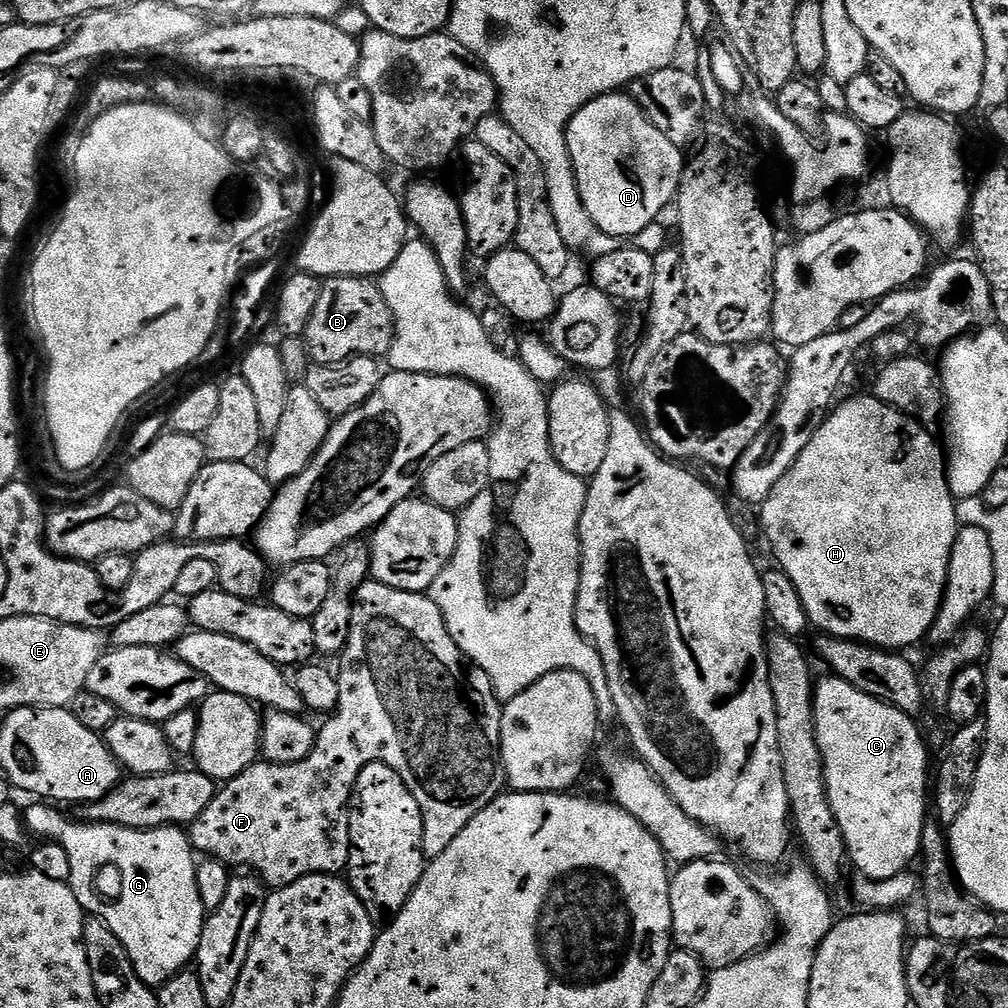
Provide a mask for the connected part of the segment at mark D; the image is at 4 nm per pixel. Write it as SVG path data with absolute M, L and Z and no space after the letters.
M620 90L608 92L605 96L594 98L586 106L582 106L574 114L572 121L568 123L568 130L566 133L566 156L567 159L572 161L572 169L576 175L576 181L578 182L578 194L582 198L584 209L590 214L590 218L594 218L594 222L607 236L615 236L617 238L639 236L642 230L646 230L646 226L655 224L661 219L660 215L663 214L664 207L666 207L667 204L669 207L669 205L675 201L680 190L680 177L684 175L684 165L686 163L686 156L683 156L680 152L683 152L681 145L670 142L670 138L666 138L666 134L662 134L662 130L658 130L658 126L654 126L648 121L646 114L638 106L638 102L634 102L631 95L625 94Z

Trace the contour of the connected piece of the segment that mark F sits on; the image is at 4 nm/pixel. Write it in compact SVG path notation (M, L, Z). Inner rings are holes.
M369 579L356 589L354 603L352 605L352 633L348 639L348 646L339 657L338 679L340 681L340 705L335 713L327 717L324 725L319 725L316 734L316 749L302 762L293 764L269 764L257 762L250 765L242 774L227 781L217 791L215 798L202 810L202 814L187 829L188 839L192 847L201 857L221 860L223 864L233 869L251 870L264 881L269 889L275 890L282 886L290 886L290 882L298 882L303 876L318 876L321 874L340 874L347 869L348 851L350 842L350 822L348 814L350 801L356 786L358 774L367 764L389 764L396 773L404 780L405 786L414 794L418 806L424 815L424 855L431 858L442 854L462 830L478 815L490 802L494 802L506 788L504 775L504 763L500 760L500 713L502 702L496 697L494 686L486 674L478 665L469 658L454 642L446 622L442 618L442 610L433 602L431 595L423 592L403 592L394 590L390 586L380 584L377 580Z

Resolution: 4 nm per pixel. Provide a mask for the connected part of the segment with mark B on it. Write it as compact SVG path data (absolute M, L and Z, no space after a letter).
M330 276L320 285L318 303L303 334L313 365L342 364L355 356L384 358L392 351L396 324L379 283L366 276Z

